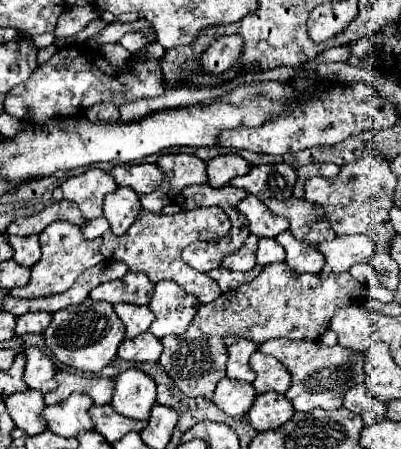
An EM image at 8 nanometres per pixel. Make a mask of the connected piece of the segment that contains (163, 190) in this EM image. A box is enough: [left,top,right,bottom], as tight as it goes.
[140,154,206,214]

